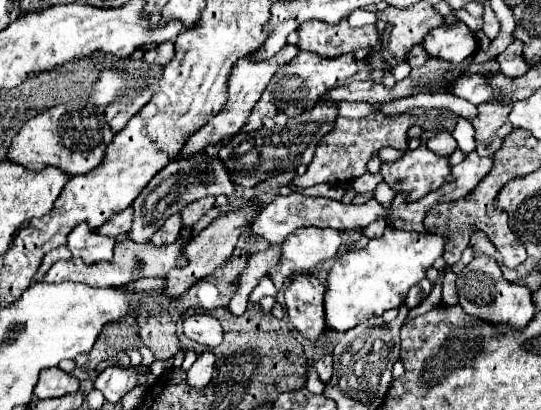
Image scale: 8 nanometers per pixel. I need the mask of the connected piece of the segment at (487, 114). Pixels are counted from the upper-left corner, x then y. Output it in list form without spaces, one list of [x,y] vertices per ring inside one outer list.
[[[482,103],[478,105],[478,117],[472,119],[476,129],[476,151],[486,155],[494,155],[500,147],[504,137],[514,129],[508,121],[508,113],[512,103]]]

